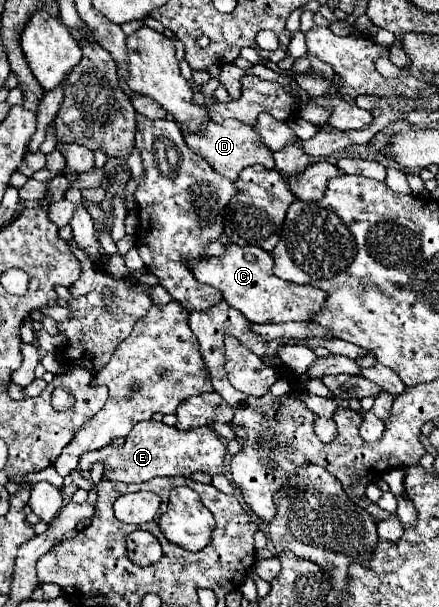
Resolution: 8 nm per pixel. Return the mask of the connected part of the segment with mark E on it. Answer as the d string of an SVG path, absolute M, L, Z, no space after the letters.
M140 421L134 425L134 429L128 433L126 443L120 447L108 445L104 449L84 453L80 457L80 469L90 471L96 461L104 461L104 477L110 481L122 481L122 483L142 483L154 477L170 477L170 475L182 475L188 477L194 471L204 471L210 475L224 471L224 455L226 445L220 441L220 437L210 427L200 427L192 431L178 431L174 427L164 425L162 421Z

